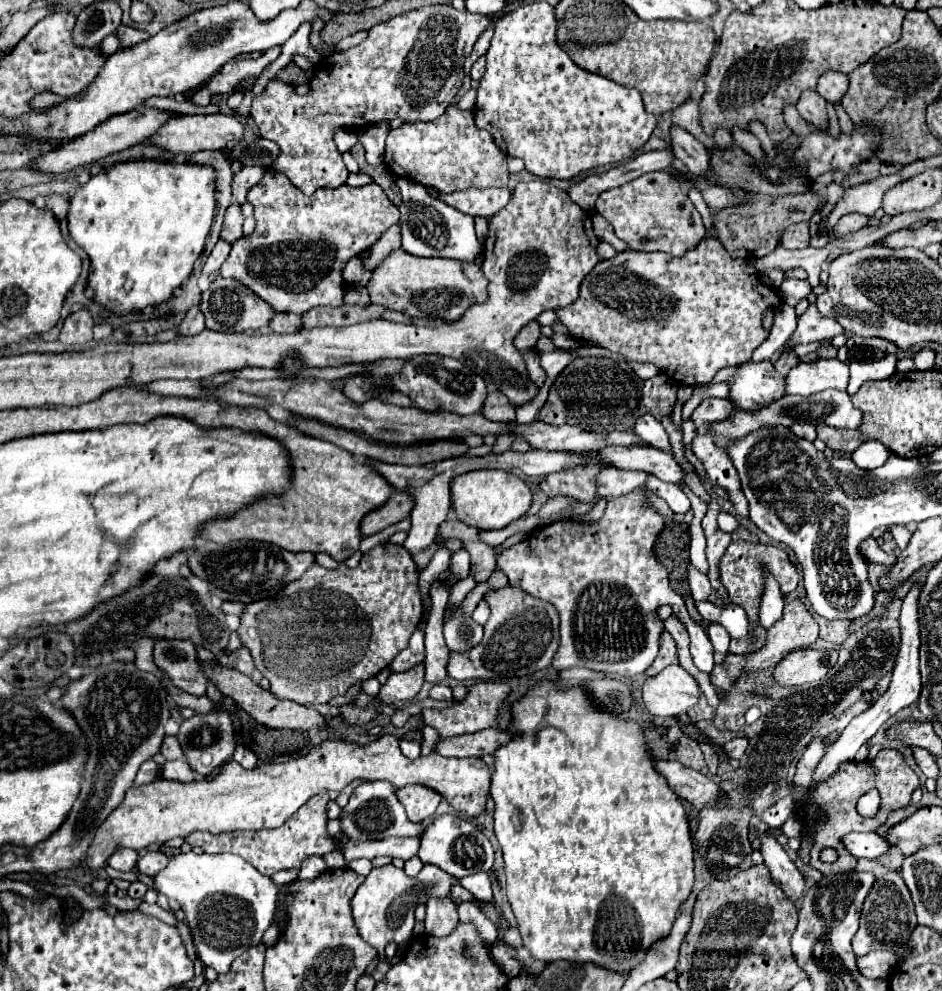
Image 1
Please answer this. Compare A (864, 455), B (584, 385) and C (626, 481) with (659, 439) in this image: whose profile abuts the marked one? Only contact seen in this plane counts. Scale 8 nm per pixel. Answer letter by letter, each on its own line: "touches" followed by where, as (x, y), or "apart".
A: apart
B: touches (642, 416)
C: apart

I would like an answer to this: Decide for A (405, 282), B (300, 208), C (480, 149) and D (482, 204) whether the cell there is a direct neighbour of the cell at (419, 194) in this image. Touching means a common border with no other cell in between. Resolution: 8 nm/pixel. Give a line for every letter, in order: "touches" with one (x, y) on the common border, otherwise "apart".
A: touches (435, 256)
B: touches (400, 214)
C: touches (414, 181)
D: touches (453, 207)

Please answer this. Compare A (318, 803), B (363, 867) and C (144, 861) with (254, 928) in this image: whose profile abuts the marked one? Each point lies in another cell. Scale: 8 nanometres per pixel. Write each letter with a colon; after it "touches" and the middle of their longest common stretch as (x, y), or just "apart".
A: touches (242, 858)
B: apart
C: touches (163, 868)

